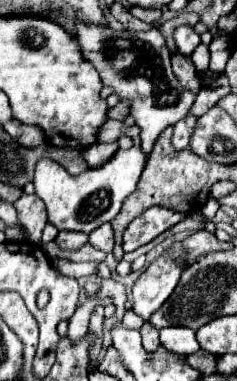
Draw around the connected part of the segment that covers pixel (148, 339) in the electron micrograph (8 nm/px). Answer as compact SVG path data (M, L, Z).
M144 322L144 326L140 328L140 334L142 334L142 344L146 350L156 350L160 346L158 328L152 328L150 322Z

